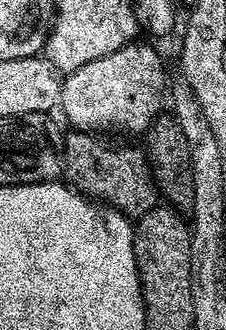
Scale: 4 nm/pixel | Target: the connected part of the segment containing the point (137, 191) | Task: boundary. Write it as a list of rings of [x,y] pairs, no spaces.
[[[71,130],[63,138],[63,170],[66,183],[92,200],[115,208],[128,218],[149,214],[160,203],[161,193],[151,173],[151,163],[142,147],[106,144],[106,139],[90,132]]]

